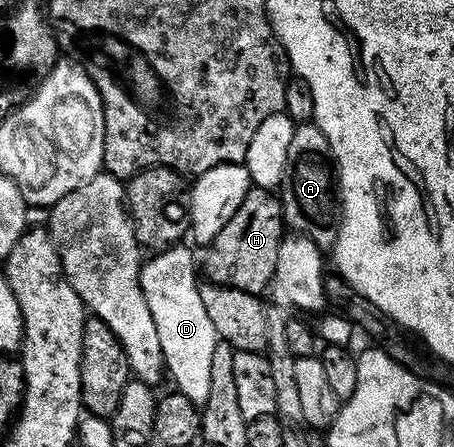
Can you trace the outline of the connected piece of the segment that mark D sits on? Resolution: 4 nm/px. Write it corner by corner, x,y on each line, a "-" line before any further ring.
185,244
173,246
167,252
152,255
141,269
141,286
145,289
147,304
151,308
151,318
155,320
155,332
159,332
159,348
165,357
168,377
173,377
176,393
187,396
198,408
205,405
207,392
211,392
211,355
219,341
215,332
215,324
211,324
211,316
207,316
204,307
202,283
197,283
197,266
193,263
193,254

